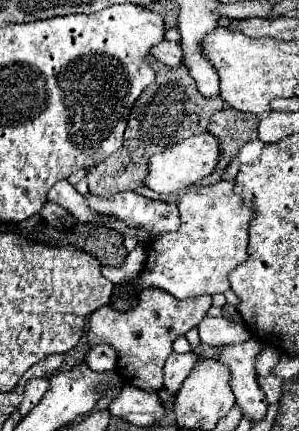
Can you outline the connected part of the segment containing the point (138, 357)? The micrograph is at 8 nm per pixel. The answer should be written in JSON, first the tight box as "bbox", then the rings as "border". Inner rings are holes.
{"bbox":[87,276,212,390],"border":[[[139,276],[134,278],[131,284],[133,286],[122,284],[115,287],[110,301],[112,306],[108,304],[100,306],[90,314],[87,331],[89,349],[98,344],[114,346],[118,352],[118,374],[126,384],[132,384],[142,390],[162,390],[162,382],[164,382],[162,366],[166,358],[172,354],[172,342],[200,324],[200,320],[208,314],[208,308],[212,306],[212,298],[200,296],[200,298],[178,300],[160,288],[146,288],[140,294],[141,288],[137,286]],[[139,294],[140,302],[136,310],[130,310],[137,304],[135,301]],[[124,300],[133,301],[127,302],[130,308],[124,309]],[[128,310],[130,312],[125,312]]]}

